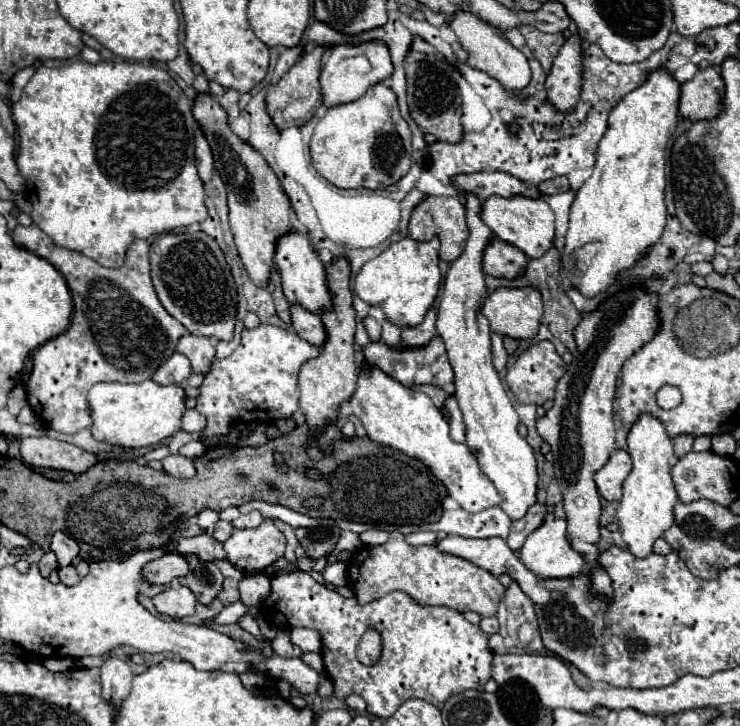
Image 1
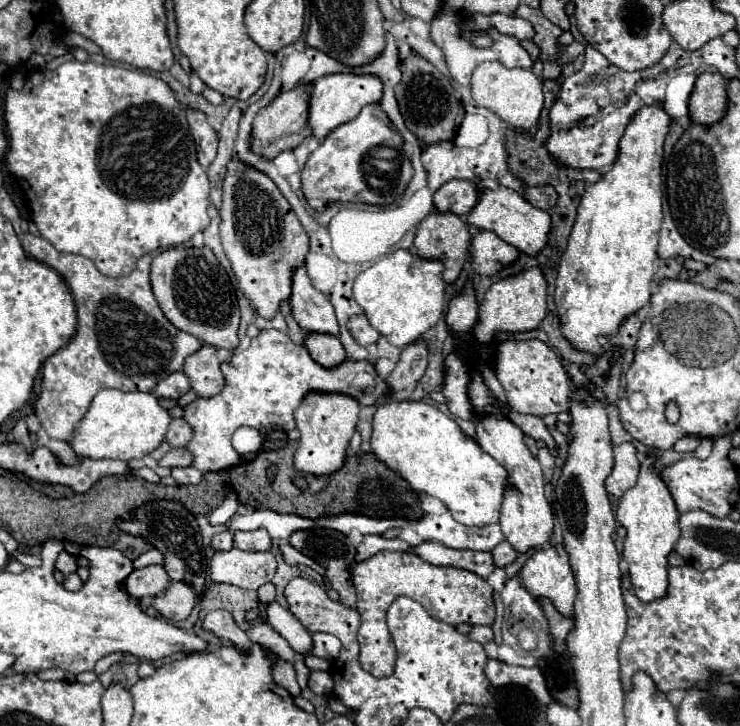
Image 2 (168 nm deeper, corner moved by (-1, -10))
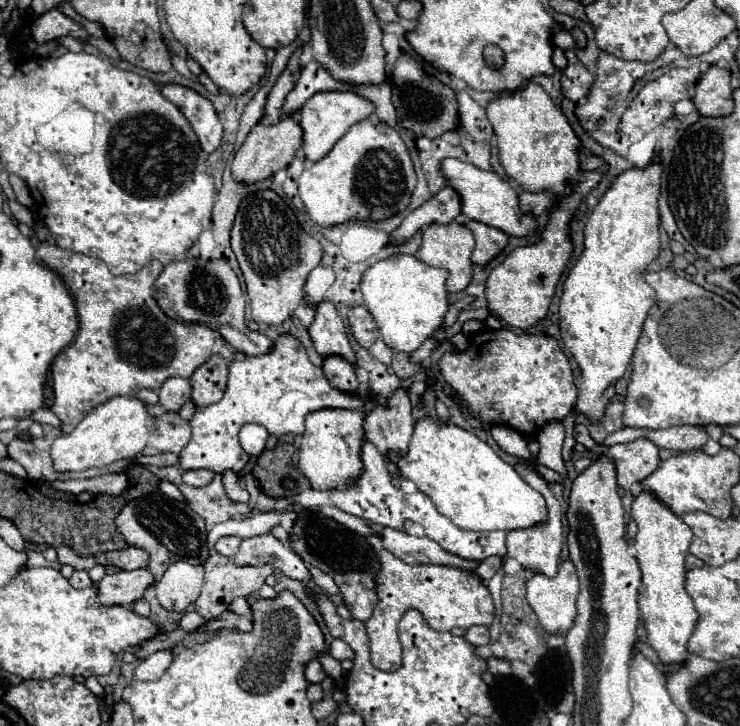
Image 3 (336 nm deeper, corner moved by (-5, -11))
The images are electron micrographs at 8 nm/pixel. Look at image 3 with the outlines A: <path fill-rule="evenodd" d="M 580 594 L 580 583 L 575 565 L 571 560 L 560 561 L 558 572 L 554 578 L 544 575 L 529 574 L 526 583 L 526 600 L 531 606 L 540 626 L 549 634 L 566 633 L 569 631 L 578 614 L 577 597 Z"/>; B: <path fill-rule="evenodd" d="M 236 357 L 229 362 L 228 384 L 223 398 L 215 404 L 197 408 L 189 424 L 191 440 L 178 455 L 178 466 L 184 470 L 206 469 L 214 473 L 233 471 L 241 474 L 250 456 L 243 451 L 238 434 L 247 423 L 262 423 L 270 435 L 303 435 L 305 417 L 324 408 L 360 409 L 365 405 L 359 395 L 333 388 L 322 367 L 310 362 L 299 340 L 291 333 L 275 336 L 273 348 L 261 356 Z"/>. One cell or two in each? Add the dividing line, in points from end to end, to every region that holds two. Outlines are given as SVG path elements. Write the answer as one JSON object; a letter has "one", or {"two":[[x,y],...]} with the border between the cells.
{"A":"one","B":"one"}

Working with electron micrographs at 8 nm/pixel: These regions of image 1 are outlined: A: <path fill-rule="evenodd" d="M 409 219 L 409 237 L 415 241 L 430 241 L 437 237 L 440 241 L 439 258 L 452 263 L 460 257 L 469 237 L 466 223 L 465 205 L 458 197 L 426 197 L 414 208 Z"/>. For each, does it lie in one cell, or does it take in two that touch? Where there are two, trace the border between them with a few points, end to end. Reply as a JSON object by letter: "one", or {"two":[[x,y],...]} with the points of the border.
{"A":"one"}

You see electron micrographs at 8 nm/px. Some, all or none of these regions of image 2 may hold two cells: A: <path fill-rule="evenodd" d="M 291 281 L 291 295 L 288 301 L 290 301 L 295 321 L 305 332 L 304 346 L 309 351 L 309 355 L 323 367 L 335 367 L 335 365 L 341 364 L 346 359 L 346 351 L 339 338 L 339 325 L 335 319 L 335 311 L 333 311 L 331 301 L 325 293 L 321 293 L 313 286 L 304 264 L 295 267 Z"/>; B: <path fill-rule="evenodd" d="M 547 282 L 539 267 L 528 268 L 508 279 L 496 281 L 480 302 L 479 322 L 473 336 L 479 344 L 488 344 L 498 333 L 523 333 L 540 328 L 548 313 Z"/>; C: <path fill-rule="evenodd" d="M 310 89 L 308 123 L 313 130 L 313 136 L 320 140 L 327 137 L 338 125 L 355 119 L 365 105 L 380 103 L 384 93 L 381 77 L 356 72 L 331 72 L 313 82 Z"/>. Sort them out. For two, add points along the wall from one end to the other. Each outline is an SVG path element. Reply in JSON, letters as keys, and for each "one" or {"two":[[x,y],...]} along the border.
{"A":{"two":[[305,333],[326,332],[338,336]]},"B":"one","C":"one"}

